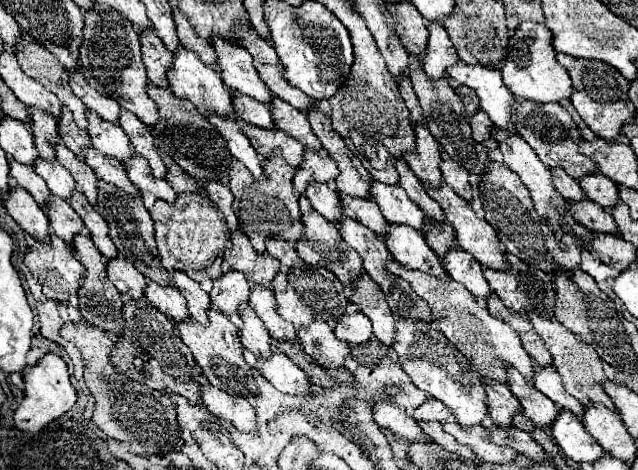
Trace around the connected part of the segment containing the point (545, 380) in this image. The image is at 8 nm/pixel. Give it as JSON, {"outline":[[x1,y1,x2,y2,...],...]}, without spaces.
{"outline":[[537,366,533,384,539,392,543,392,547,398,551,398,557,406,569,408,569,412,573,412,581,420,581,412,585,412,585,408,577,398,573,398,573,396,569,396,569,392,565,392,565,388,561,384,561,378,557,376,555,368]]}

